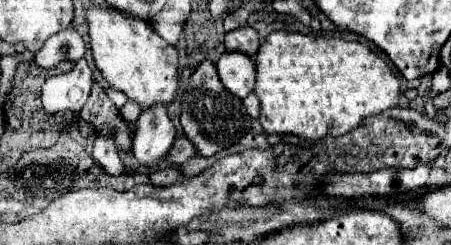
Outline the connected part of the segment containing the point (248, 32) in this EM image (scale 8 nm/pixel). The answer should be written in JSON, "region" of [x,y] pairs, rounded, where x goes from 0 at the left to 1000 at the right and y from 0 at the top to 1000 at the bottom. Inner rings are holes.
{"region":[[[537,106],[537,114],[523,114],[514,131],[501,131],[497,188],[501,188],[506,212],[528,204],[528,212],[563,229],[572,188],[576,188],[576,155],[572,155],[572,131],[559,106]]]}

